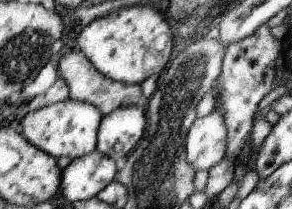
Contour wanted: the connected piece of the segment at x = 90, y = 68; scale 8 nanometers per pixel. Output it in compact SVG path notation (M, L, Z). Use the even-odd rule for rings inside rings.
M75 46L72 50L66 48L54 62L58 76L68 84L69 98L93 104L103 115L110 114L120 107L136 106L145 102L140 85L129 85L102 76L84 53Z

